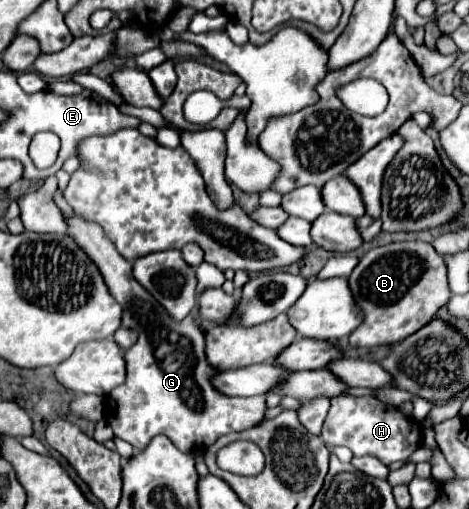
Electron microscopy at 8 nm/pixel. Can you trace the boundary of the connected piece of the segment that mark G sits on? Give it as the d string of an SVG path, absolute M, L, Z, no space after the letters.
M74 214L68 218L68 232L82 248L86 248L86 252L90 252L110 294L122 304L122 326L144 330L144 340L138 340L124 354L128 366L124 386L114 388L106 398L106 420L118 438L130 442L136 450L142 450L156 434L166 434L182 452L194 452L200 446L214 444L224 434L242 432L266 420L266 396L228 398L214 392L210 376L216 370L206 364L204 330L196 324L196 318L186 316L182 322L174 320L150 292L136 282L132 264L116 252L96 224L84 224L84 220Z

